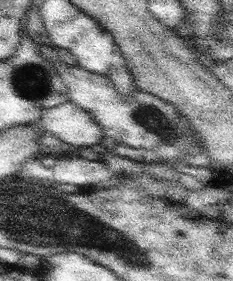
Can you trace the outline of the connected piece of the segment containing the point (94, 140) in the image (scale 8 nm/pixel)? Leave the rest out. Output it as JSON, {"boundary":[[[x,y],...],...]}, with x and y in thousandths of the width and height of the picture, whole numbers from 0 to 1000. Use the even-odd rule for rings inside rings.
{"boundary":[[[309,363],[206,384],[163,434],[180,438],[193,470],[309,520],[421,516],[446,491],[395,406]]]}

